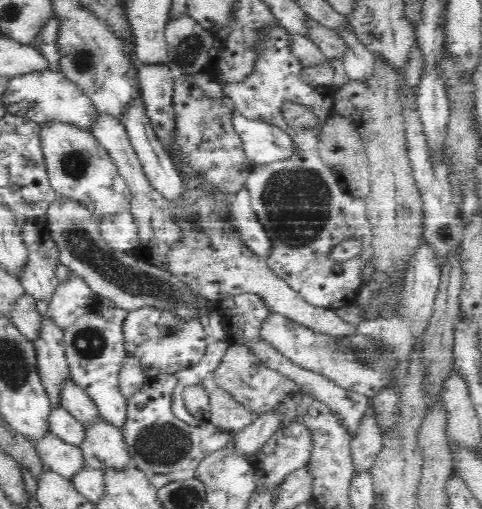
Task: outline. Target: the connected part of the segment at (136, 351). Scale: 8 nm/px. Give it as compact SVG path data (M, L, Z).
M140 308L129 311L122 324L125 354L139 359L148 377L174 372L195 366L205 354L210 335L199 321L181 321L173 313Z

